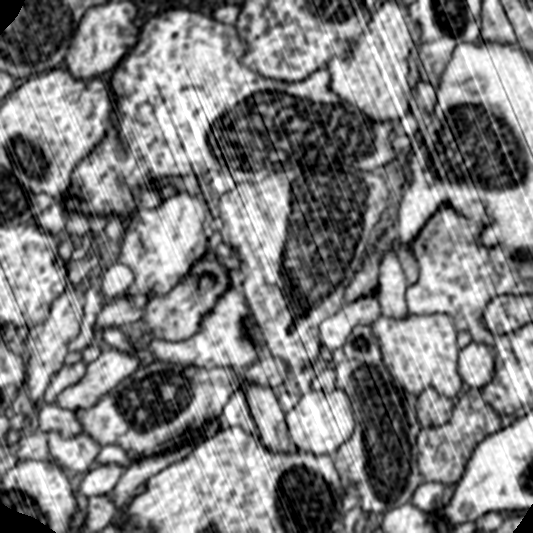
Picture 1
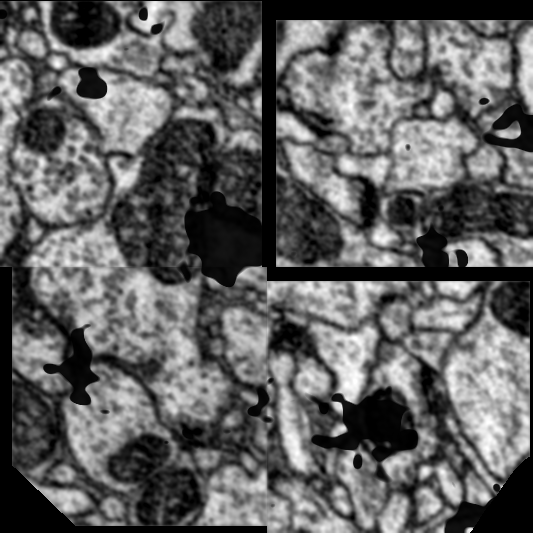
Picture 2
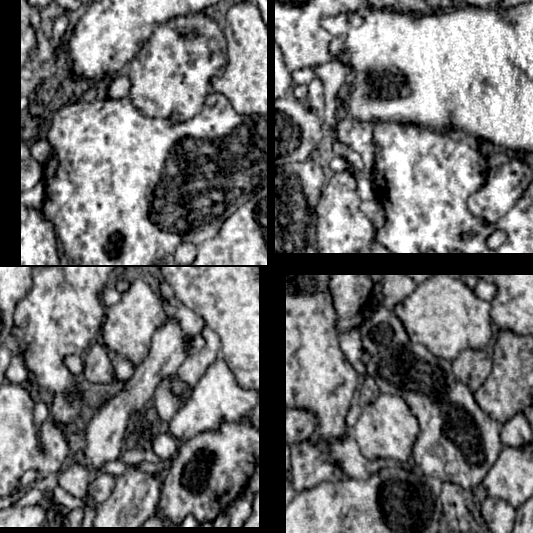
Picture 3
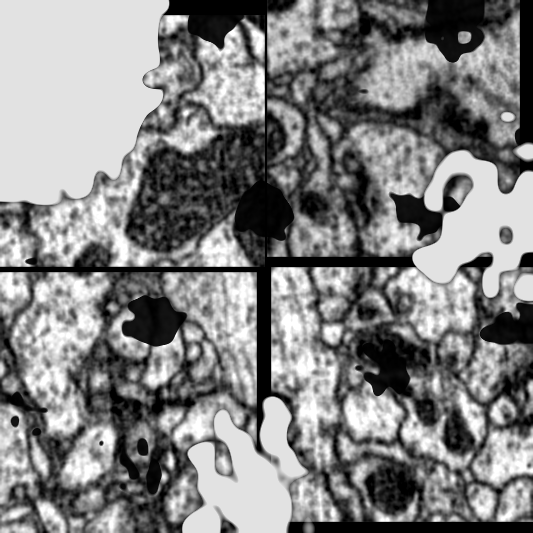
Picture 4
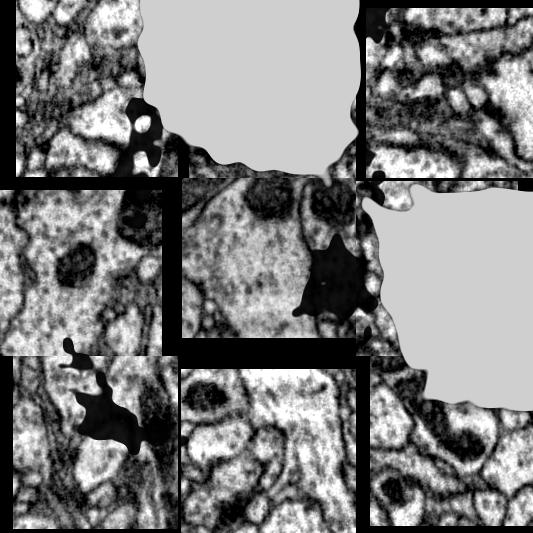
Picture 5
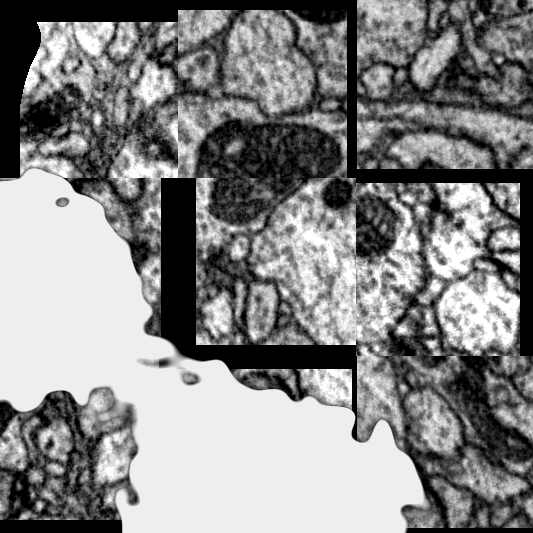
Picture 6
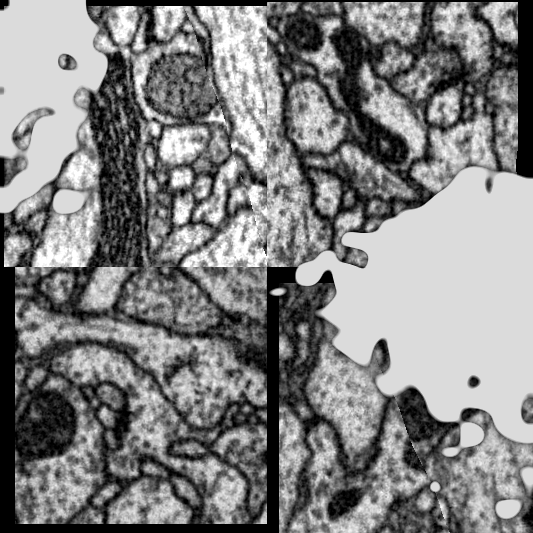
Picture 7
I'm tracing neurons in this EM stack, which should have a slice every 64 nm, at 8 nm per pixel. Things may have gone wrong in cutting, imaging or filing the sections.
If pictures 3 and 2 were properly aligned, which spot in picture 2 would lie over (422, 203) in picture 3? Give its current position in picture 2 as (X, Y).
(357, 99)

